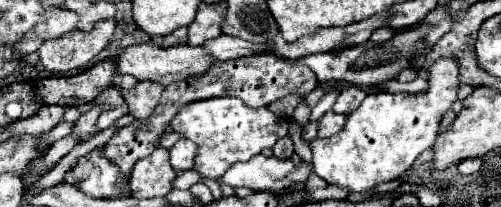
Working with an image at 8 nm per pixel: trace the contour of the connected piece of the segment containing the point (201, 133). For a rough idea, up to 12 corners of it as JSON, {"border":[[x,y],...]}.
{"border":[[234,97],[192,101],[170,125],[222,177],[288,135],[288,121]]}

